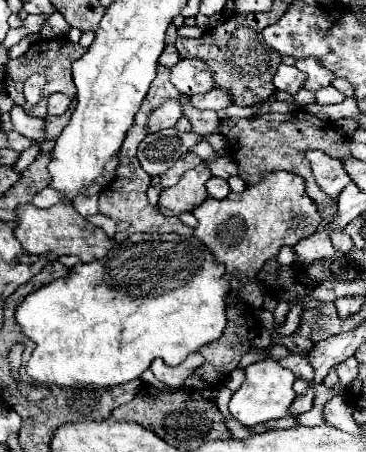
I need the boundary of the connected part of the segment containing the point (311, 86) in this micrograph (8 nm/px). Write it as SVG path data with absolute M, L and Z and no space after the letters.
M301 58L301 60L297 60L295 66L307 74L305 88L309 92L317 92L317 90L329 86L335 78L335 74L331 74L331 70L327 70L325 66L319 66L319 62L315 62L315 58Z

